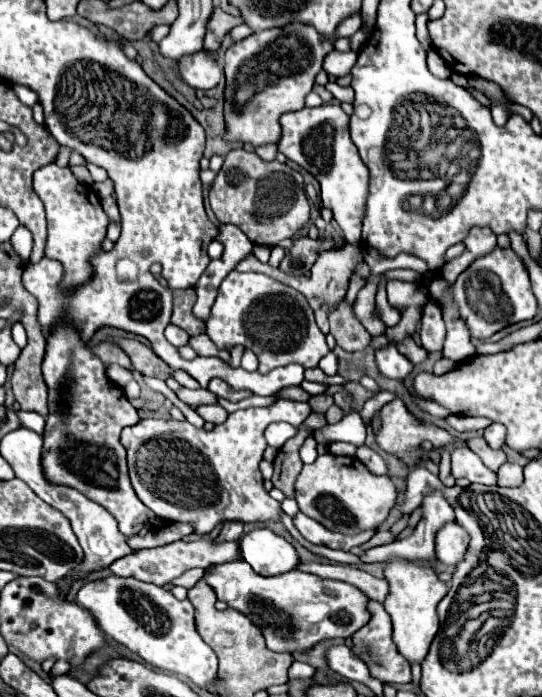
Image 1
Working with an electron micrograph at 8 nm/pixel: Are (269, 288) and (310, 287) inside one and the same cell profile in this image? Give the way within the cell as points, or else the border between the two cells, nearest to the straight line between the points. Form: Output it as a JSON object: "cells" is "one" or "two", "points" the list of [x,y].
{"cells":"two","points":[[235,269],[245,273],[264,273],[299,290],[308,299],[314,311],[318,328],[325,335]]}

